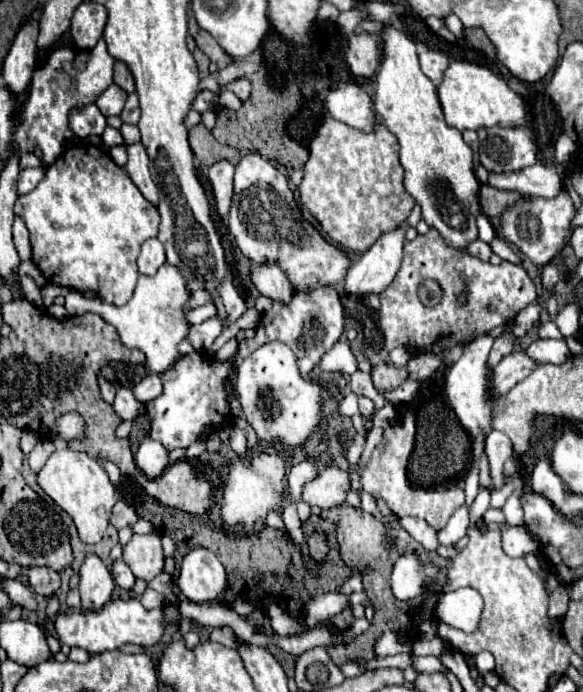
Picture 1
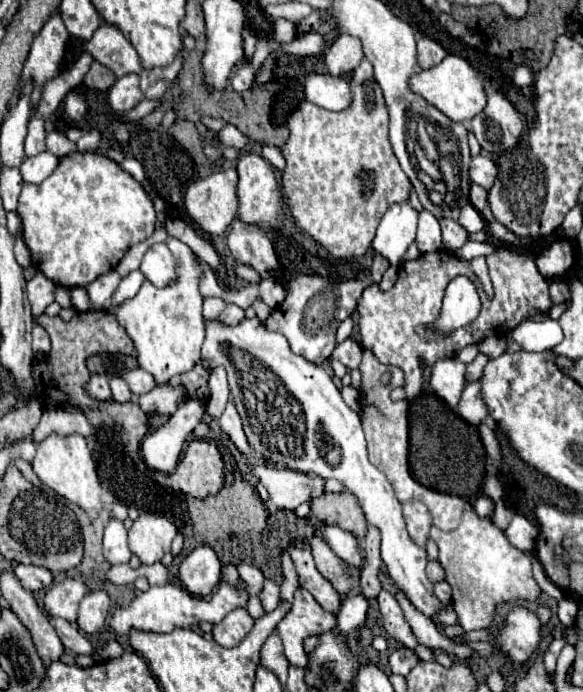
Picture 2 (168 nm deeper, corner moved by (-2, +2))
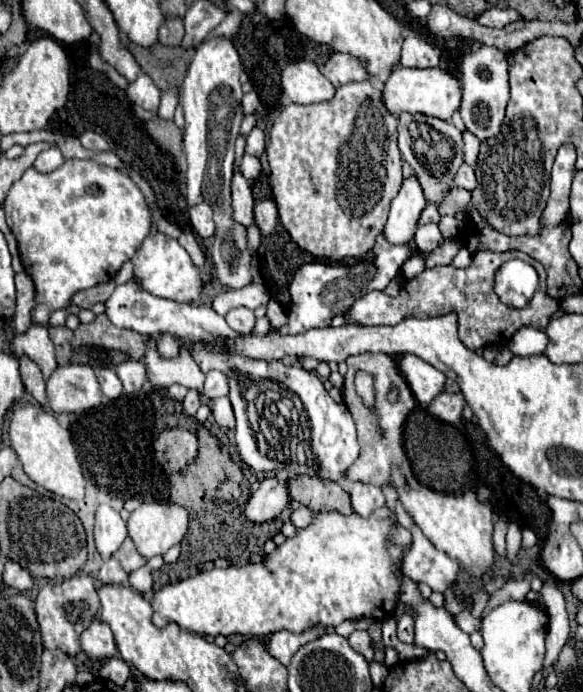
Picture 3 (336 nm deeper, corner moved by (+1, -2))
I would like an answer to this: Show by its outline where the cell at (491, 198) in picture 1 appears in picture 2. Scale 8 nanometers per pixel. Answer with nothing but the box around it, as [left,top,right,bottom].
[470,184,488,212]

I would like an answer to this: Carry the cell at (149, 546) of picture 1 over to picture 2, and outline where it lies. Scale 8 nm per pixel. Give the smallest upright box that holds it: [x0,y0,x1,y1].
[128,514,178,564]

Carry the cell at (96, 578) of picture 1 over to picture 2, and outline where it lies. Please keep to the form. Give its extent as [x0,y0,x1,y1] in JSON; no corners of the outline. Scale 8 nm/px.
[78,588,110,634]

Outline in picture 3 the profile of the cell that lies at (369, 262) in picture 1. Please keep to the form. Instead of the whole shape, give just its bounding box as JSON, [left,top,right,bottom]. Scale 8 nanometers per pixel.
[385,172,427,244]

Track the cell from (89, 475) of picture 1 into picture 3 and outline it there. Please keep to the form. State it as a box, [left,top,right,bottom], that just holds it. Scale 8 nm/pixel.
[9,404,85,500]

